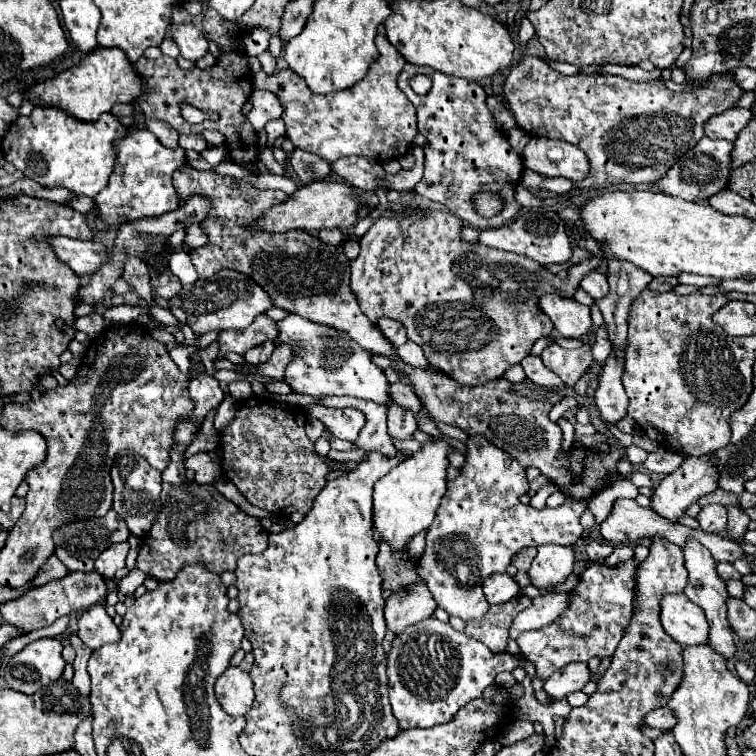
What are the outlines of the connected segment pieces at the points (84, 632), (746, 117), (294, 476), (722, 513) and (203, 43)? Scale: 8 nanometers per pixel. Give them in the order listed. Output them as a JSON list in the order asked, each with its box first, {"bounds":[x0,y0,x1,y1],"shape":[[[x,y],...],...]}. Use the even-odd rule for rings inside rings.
[{"bounds":[77,604,121,650],"shape":[[[95,604],[93,608],[81,614],[77,634],[81,636],[83,644],[91,650],[97,650],[99,646],[109,642],[117,642],[121,638],[119,628],[115,626],[113,618],[105,612],[103,604]]]},{"bounds":[705,108,753,142],"shape":[[[731,108],[731,110],[711,118],[705,126],[705,134],[709,138],[721,138],[721,140],[735,142],[735,136],[739,136],[739,132],[749,124],[751,118],[753,118],[751,110]]]},{"bounds":[219,398,347,516],"shape":[[[249,398],[239,404],[235,418],[219,432],[219,448],[221,448],[223,476],[231,480],[253,506],[263,508],[273,516],[289,516],[293,512],[305,516],[311,510],[315,496],[325,488],[325,476],[331,472],[331,466],[347,464],[347,462],[335,462],[329,456],[319,456],[315,452],[313,442],[305,434],[303,414],[291,414],[285,406],[277,402],[261,402],[257,398]]]},{"bounds":[697,504,727,534],"shape":[[[707,504],[701,508],[697,522],[699,522],[699,528],[705,532],[711,532],[711,534],[723,532],[727,522],[727,510],[721,504]]]},{"bounds":[171,24,209,62],"shape":[[[171,24],[171,30],[173,30],[173,40],[177,42],[183,58],[197,62],[199,58],[203,58],[209,52],[209,42],[207,42],[203,30],[199,30],[197,26],[193,26],[193,24],[177,24],[177,26]]]}]

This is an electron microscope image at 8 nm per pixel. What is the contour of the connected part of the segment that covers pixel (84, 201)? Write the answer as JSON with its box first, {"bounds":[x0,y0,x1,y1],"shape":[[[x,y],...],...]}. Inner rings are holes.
{"bounds":[69,196,95,214],"shape":[[[77,196],[69,202],[69,206],[75,208],[77,212],[81,212],[81,214],[91,214],[95,210],[95,202],[89,196]]]}

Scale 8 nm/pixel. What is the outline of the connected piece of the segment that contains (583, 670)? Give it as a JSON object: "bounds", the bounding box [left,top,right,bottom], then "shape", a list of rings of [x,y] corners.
{"bounds":[545,662,591,700],"shape":[[[571,662],[565,668],[557,670],[553,676],[549,676],[545,680],[545,690],[549,696],[553,696],[555,700],[565,698],[569,692],[575,690],[583,690],[583,686],[591,680],[591,670],[587,664],[579,664],[579,662]]]}

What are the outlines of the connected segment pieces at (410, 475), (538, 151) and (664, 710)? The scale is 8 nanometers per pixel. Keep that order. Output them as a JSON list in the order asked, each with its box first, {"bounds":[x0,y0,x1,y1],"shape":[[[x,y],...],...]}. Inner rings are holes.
[{"bounds":[373,438,455,550],"shape":[[[431,438],[429,442],[421,444],[421,450],[409,454],[401,464],[395,466],[395,470],[377,480],[373,492],[373,522],[379,536],[383,536],[391,548],[399,550],[407,546],[413,534],[431,526],[439,502],[447,490],[449,454],[453,450],[455,448],[449,442]]]},{"bounds":[523,136,589,182],"shape":[[[533,136],[525,146],[523,164],[543,178],[563,176],[571,182],[579,182],[589,176],[587,156],[581,152],[581,148],[575,148],[573,144],[567,144],[563,140],[559,142],[543,136]]]},{"bounds":[643,706,677,730],"shape":[[[661,706],[661,708],[651,710],[643,720],[645,720],[645,724],[649,728],[657,728],[657,730],[669,730],[669,728],[673,728],[677,724],[677,720],[675,720],[669,706]]]}]

